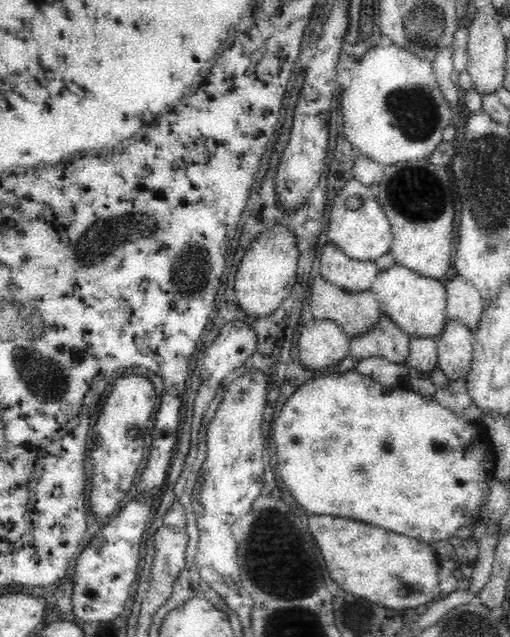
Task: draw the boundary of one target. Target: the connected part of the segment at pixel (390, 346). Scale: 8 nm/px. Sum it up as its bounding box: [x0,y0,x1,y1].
[349,313,410,363]

